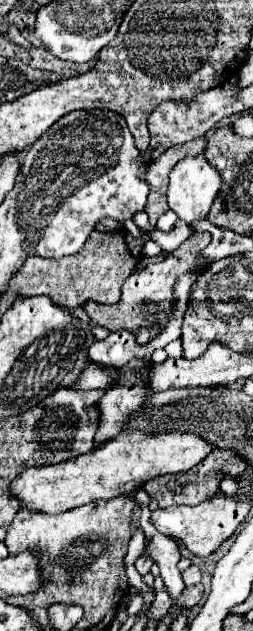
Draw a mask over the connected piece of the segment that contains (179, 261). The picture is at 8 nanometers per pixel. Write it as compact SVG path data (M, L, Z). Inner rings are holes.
M196 232L192 234L186 242L182 242L174 252L168 254L166 260L158 262L158 264L150 264L148 268L144 268L142 272L134 272L122 286L122 296L118 304L98 304L98 302L86 302L84 310L88 312L88 316L92 320L96 320L100 326L108 328L110 332L114 330L128 330L136 336L138 344L146 344L150 342L154 336L158 336L162 332L162 328L168 324L170 320L170 312L172 312L172 300L164 300L160 304L152 302L152 296L158 292L170 292L176 278L194 270L194 260L200 256L200 250L206 248L210 244L210 234L208 232Z

